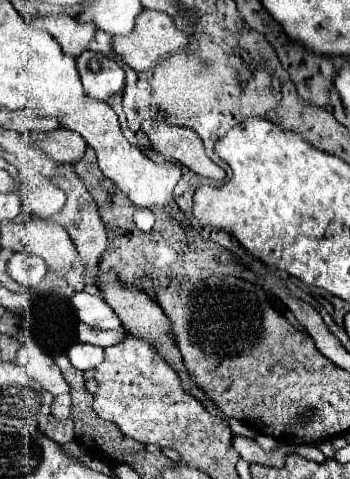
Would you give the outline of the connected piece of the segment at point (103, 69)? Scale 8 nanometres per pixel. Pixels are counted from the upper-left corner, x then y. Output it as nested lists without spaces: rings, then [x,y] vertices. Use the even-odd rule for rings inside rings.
[[[83,52],[83,54],[77,58],[77,70],[79,70],[81,82],[83,82],[85,92],[87,92],[89,98],[107,100],[107,98],[111,98],[113,94],[121,94],[121,92],[123,92],[125,72],[123,72],[123,68],[115,62],[115,58],[111,58],[111,56],[105,56],[105,54],[99,54],[99,52]]]

